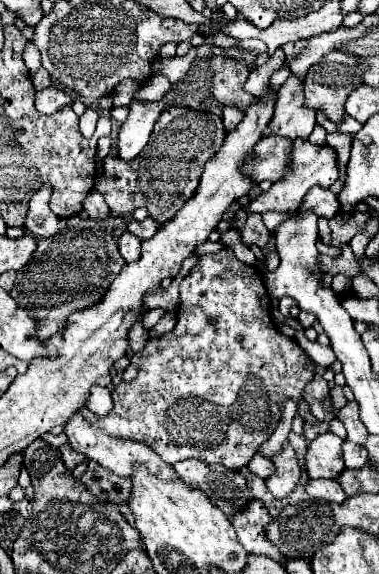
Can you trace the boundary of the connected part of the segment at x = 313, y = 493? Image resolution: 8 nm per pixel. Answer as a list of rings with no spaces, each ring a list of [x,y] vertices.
[[[310,480],[306,484],[306,492],[310,498],[320,498],[326,502],[340,504],[346,500],[346,494],[338,480]]]

